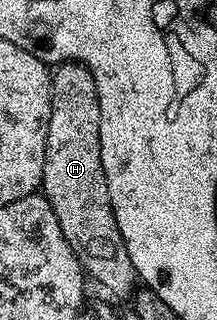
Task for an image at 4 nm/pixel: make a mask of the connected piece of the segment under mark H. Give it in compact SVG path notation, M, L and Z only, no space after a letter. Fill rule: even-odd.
M65 62L52 72L52 109L44 151L42 195L48 199L50 206L54 206L54 214L58 214L58 226L62 226L62 234L72 247L74 255L80 259L85 273L91 279L93 276L106 291L113 292L116 296L131 297L137 287L138 277L130 262L130 254L126 254L126 242L122 242L122 234L114 218L106 174L102 170L98 90L94 86L90 70L84 64Z

